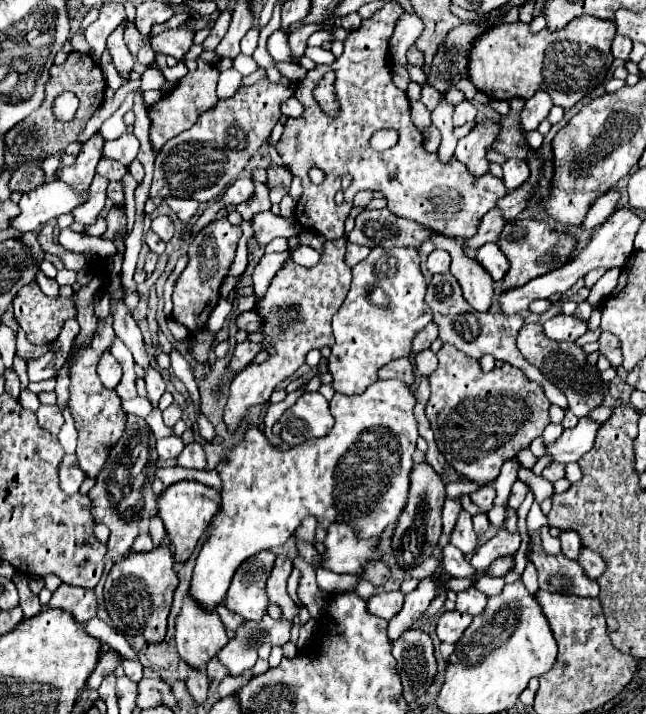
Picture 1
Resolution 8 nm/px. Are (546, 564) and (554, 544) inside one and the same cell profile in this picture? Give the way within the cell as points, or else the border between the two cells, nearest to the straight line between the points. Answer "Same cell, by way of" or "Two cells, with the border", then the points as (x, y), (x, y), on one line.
Two cells, with the border (540, 530), (542, 547), (544, 551), (550, 555), (559, 555), (561, 553)

